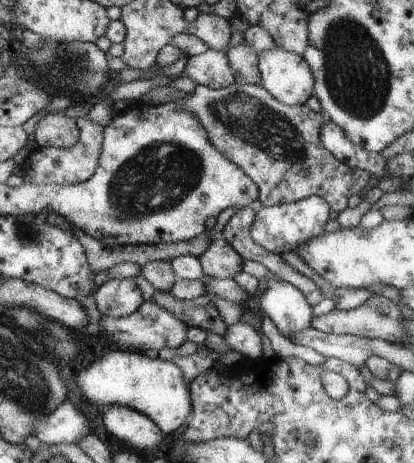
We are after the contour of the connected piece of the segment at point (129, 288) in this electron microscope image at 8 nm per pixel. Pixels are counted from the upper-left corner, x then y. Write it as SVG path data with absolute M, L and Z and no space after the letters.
M114 278L92 295L103 316L124 318L135 313L144 302L141 290L131 278Z

